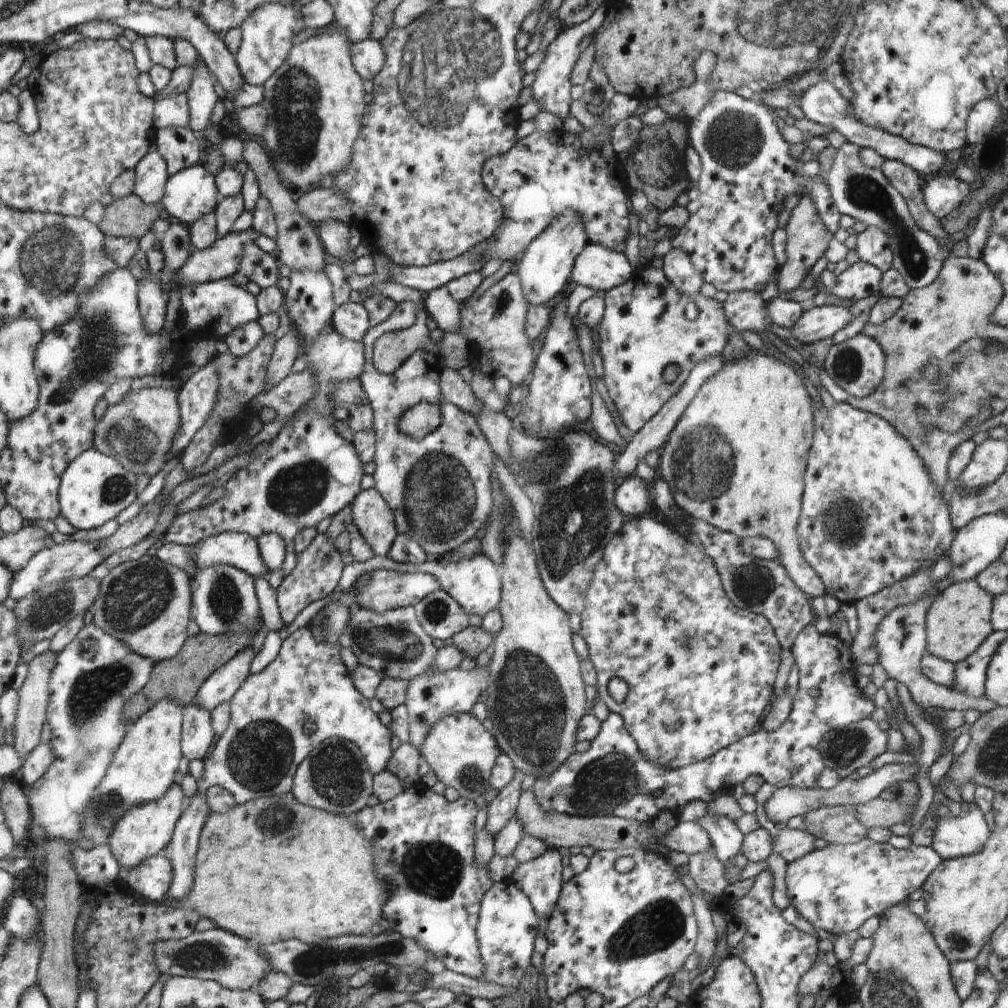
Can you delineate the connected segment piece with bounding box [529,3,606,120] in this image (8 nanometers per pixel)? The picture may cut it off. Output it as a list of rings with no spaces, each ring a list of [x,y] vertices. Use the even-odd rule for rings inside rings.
[[[606,3],[600,4],[598,8],[589,16],[584,22],[571,27],[561,27],[556,39],[554,39],[546,47],[546,55],[544,60],[540,62],[538,68],[534,71],[536,79],[532,82],[529,87],[533,92],[532,100],[535,100],[540,104],[541,110],[548,111],[554,116],[558,116],[560,120],[564,120],[570,112],[570,72],[576,64],[576,58],[580,56],[580,40],[586,36],[586,34],[594,35],[598,33],[600,25],[604,22],[606,18]]]

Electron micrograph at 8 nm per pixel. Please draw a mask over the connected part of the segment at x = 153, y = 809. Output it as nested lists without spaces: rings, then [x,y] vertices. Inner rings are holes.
[[[174,783],[162,798],[157,801],[146,801],[142,805],[134,805],[128,813],[124,814],[124,817],[116,824],[108,842],[108,846],[120,867],[132,868],[140,865],[148,857],[158,855],[166,849],[172,840],[177,822],[182,818],[183,796],[184,793],[180,790],[180,785]]]

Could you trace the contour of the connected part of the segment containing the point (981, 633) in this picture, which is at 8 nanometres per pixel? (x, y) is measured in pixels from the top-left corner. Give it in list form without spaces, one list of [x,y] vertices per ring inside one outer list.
[[[975,579],[952,583],[947,586],[940,594],[935,596],[925,618],[927,652],[935,657],[950,661],[954,665],[968,658],[993,631],[990,620],[992,601],[993,596],[982,590]]]

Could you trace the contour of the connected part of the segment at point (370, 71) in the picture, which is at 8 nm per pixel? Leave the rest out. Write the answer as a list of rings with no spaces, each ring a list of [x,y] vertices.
[[[368,38],[352,44],[353,65],[366,80],[373,80],[382,70],[385,60],[383,46],[376,39]]]

